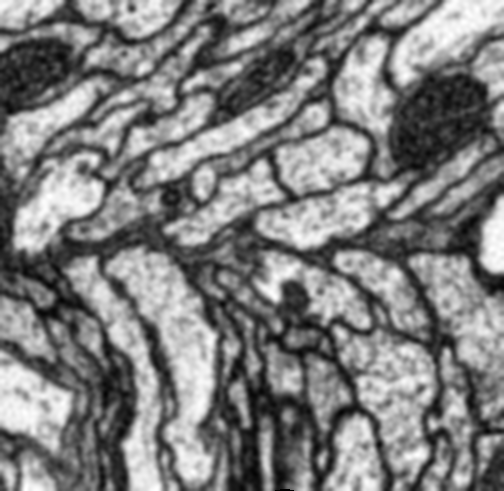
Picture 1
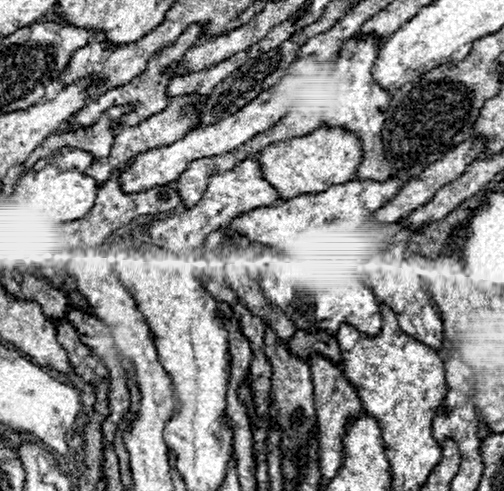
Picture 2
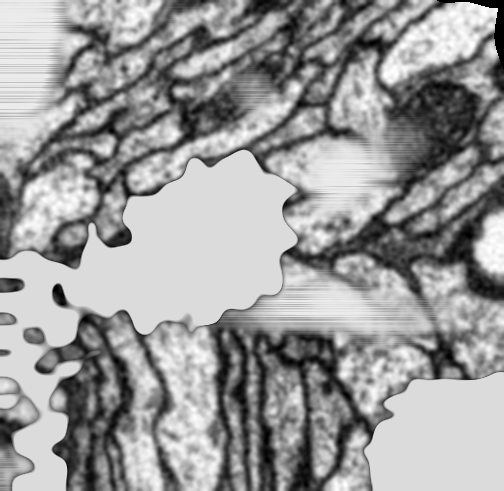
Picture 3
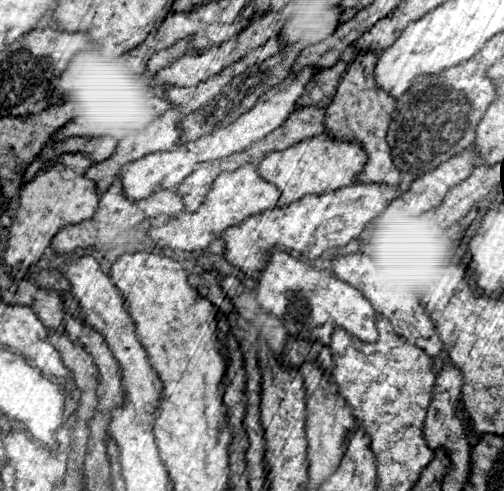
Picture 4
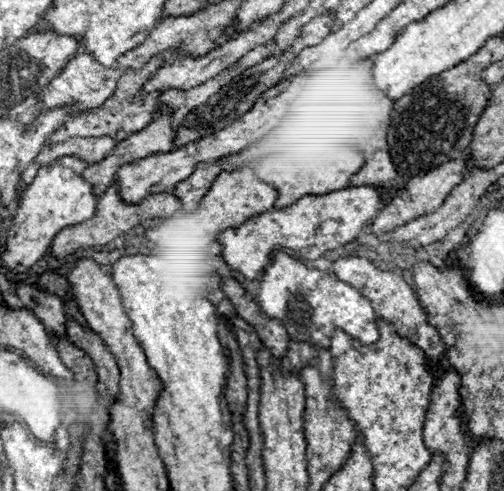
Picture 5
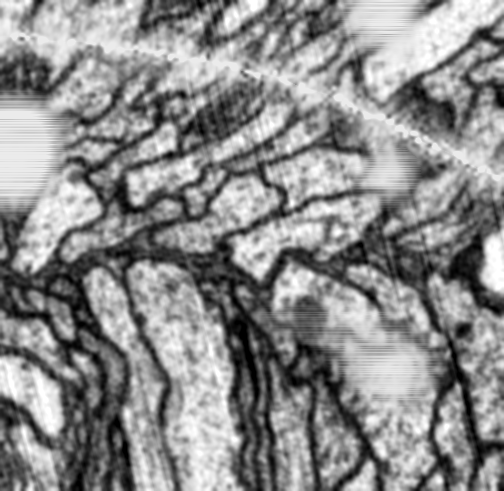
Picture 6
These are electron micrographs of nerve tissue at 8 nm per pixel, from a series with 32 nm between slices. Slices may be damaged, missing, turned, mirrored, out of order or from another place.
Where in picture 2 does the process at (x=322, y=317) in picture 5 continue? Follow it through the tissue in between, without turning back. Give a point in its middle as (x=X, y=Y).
(x=314, y=297)

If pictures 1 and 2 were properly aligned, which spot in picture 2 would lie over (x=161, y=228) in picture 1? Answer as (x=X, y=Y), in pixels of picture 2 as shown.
(x=153, y=228)

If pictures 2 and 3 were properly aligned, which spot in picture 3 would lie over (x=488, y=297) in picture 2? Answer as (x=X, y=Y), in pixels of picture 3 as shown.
(x=480, y=299)

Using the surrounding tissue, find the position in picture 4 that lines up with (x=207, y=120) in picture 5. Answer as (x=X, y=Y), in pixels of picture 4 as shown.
(x=207, y=120)

